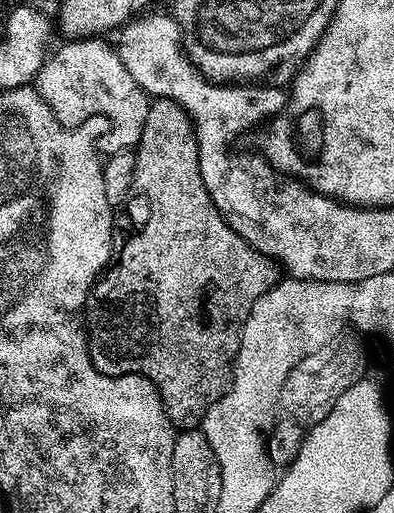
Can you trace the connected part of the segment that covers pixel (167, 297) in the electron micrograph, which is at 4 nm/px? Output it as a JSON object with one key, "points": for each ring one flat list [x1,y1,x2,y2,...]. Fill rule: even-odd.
{"points":[[158,98,152,99,147,105,147,117,145,118,145,130,141,134,139,143,137,145,137,151,135,152,135,173,133,174,133,182,131,183,131,194,125,201,125,209,127,212,123,212,114,217,113,220,113,259,110,261,109,267,104,271,101,279,96,283,93,289,93,300,95,304,95,313,90,313,89,316,89,336,91,342,91,361,94,362,96,370,106,376,144,376,149,378,155,385,159,387,159,393,163,399,163,405,167,408,167,416,171,419,171,423,178,426,183,430,191,430,196,426,202,425,203,418,206,416,207,411,214,406,220,398,227,393,227,389,233,379,233,373,235,370,235,354,239,350,239,343,241,342,241,334,251,318,251,311,255,305,255,301,262,298,267,293,267,290,272,288,274,284,280,279,281,272,277,267,276,261,271,260,265,254,261,254,256,248,251,247,251,244,243,236,239,235,230,224,227,223,227,219,219,213,215,203,209,198,209,190,205,190,205,182,201,178,201,166,199,165,199,155,197,154,197,138,195,137,195,127,191,125,191,119,189,114,181,106,177,106,177,102,172,100,160,100]]}

